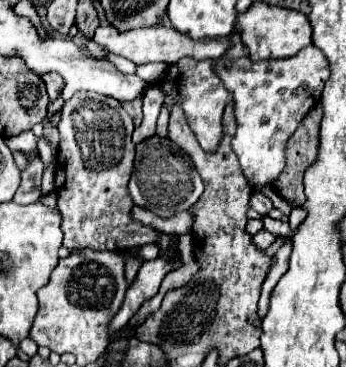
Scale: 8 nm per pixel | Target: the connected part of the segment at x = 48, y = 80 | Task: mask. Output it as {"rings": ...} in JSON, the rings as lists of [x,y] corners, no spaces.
{"rings":[[[47,73],[41,77],[47,85],[47,91],[49,91],[49,101],[55,101],[59,97],[59,91],[63,91],[63,79],[59,73]]]}

